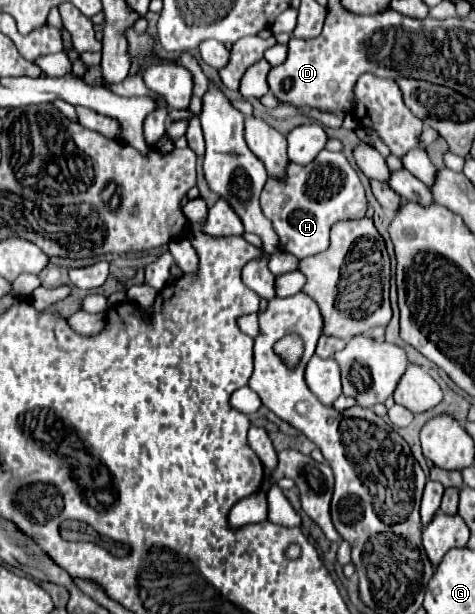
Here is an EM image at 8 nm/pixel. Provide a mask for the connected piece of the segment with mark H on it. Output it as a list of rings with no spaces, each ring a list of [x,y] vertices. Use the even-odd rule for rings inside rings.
[[[323,150],[307,166],[291,162],[287,168],[287,182],[267,180],[261,192],[261,210],[279,234],[279,248],[301,260],[329,246],[329,228],[335,222],[363,218],[367,212],[367,198],[357,172],[349,166],[343,152]]]

